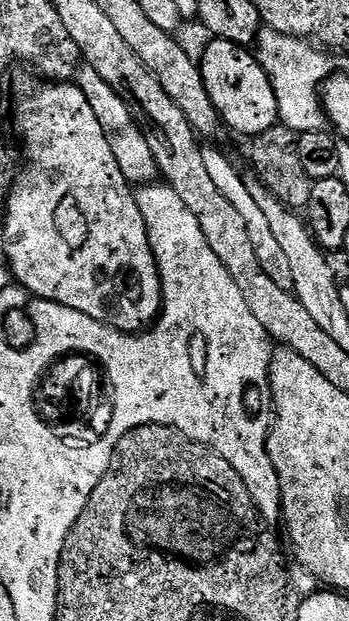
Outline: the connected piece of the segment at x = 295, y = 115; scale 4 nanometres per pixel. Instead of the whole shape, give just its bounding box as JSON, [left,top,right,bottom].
[253,27,333,134]

